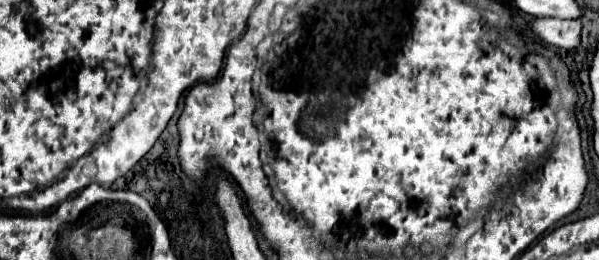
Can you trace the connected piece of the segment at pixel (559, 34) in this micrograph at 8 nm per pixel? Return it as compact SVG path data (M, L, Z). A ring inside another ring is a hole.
M537 18L531 30L547 44L563 50L575 50L581 46L581 22L579 20L559 20L559 18Z

